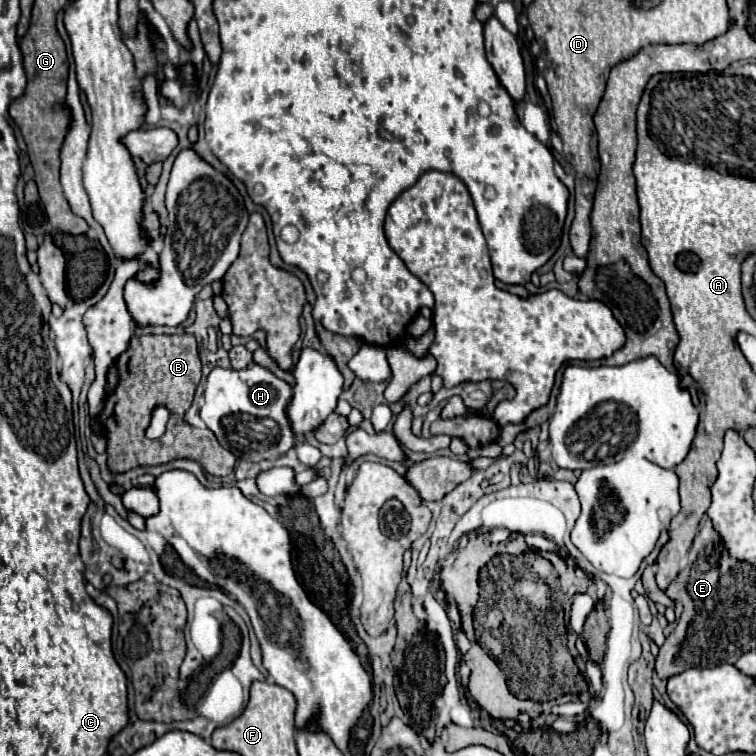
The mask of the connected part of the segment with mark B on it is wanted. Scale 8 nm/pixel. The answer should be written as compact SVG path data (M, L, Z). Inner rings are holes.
M163 335L163 337L133 337L131 339L131 345L129 345L129 351L125 355L121 355L121 363L125 363L125 369L119 369L119 385L117 389L113 391L111 397L107 397L105 401L105 409L103 413L99 415L99 421L105 425L107 429L107 445L109 445L109 467L117 473L123 473L123 471L129 471L137 465L157 465L157 463L167 463L171 459L177 459L177 457L193 457L197 459L203 469L209 473L209 475L217 475L217 477L223 477L223 475L229 475L235 467L235 455L227 449L223 449L217 441L217 437L209 431L209 429L195 429L195 427L189 427L185 421L183 421L183 415L185 411L191 407L193 403L193 393L199 385L199 379L201 379L201 361L199 361L199 351L197 351L197 341L193 335ZM155 407L167 407L169 409L169 423L167 423L167 431L163 437L159 439L147 439L145 437L145 429L151 421L151 415L153 415L153 409Z

